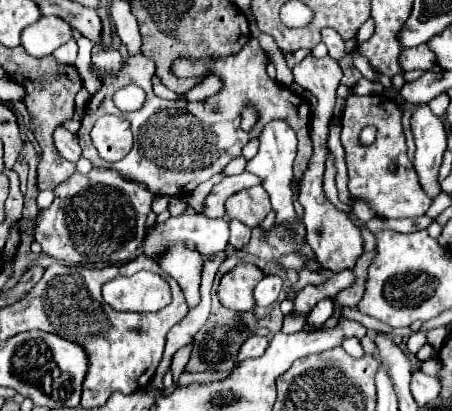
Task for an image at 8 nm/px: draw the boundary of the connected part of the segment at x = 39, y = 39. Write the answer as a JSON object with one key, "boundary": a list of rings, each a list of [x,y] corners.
{"boundary":[[[42,16],[22,32],[22,46],[34,58],[50,56],[56,48],[72,40],[72,26],[58,16]]]}

